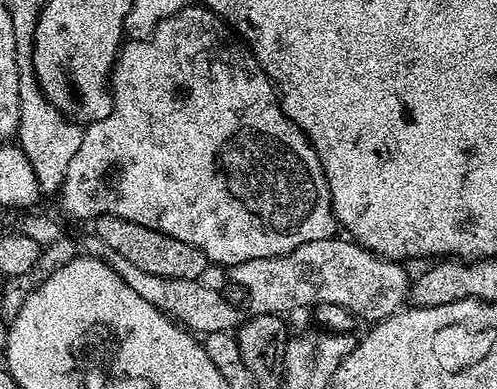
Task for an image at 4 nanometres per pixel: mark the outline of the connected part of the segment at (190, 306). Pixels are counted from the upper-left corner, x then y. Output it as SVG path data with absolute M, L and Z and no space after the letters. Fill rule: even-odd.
M89 233L80 243L79 247L80 249L78 250L86 257L95 257L99 260L104 259L115 273L121 275L122 281L128 283L129 287L137 292L137 295L139 295L141 299L153 303L154 306L159 308L160 312L170 315L190 332L199 335L206 335L213 331L223 330L230 332L242 324L243 314L241 315L238 310L239 307L229 302L220 290L218 292L207 285L203 285L204 282L200 280L177 280L171 277L151 275L141 268L134 266L134 264L130 263L129 259L125 259L123 255L117 255L115 251L110 249L110 247L94 233Z

